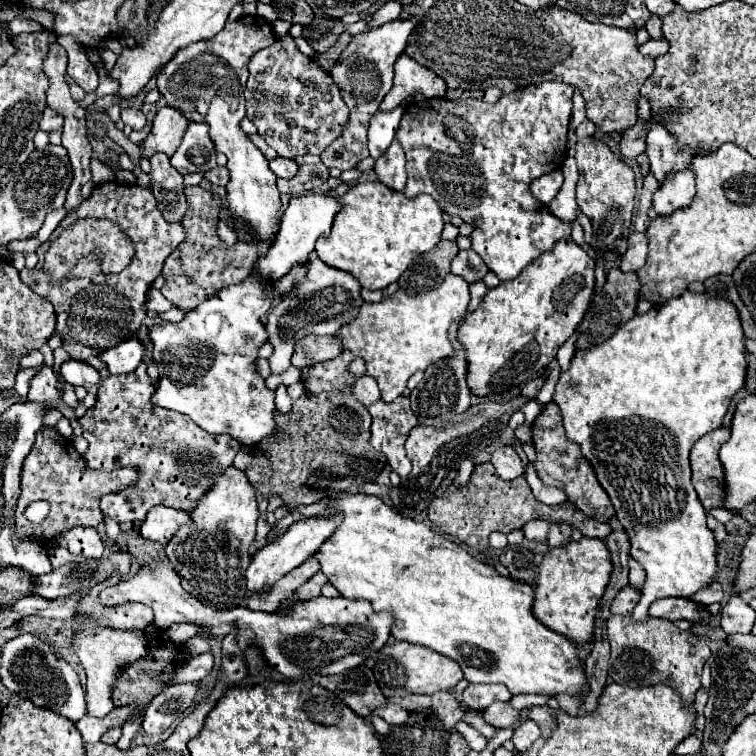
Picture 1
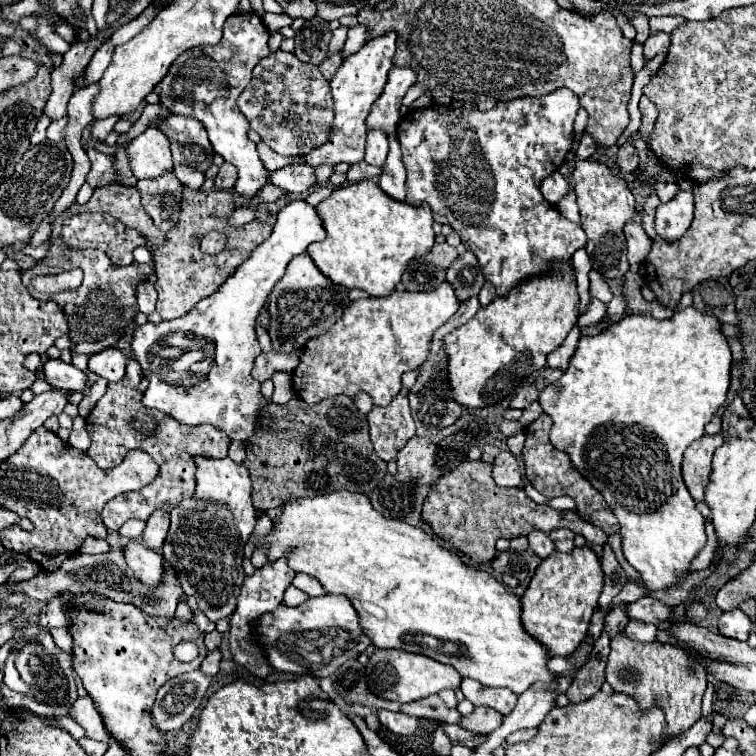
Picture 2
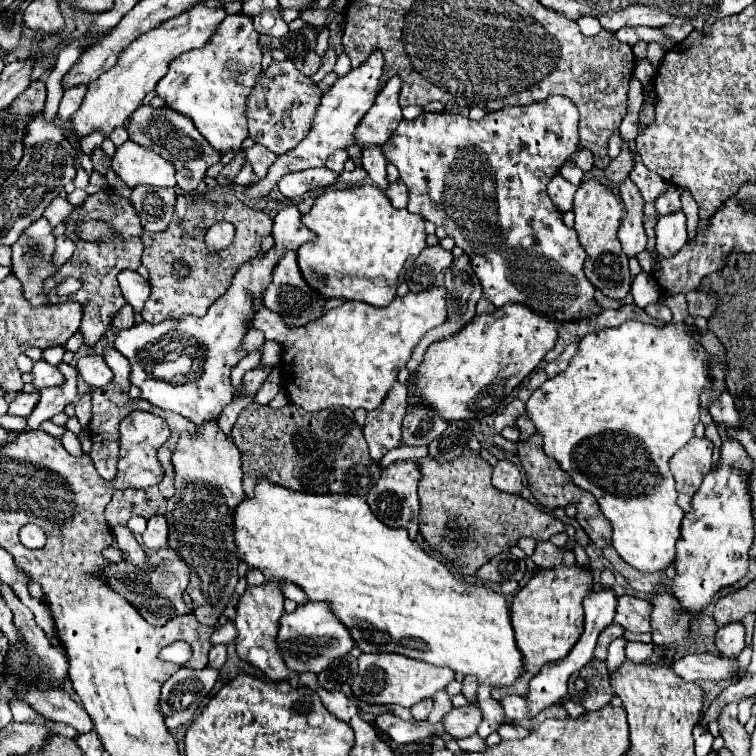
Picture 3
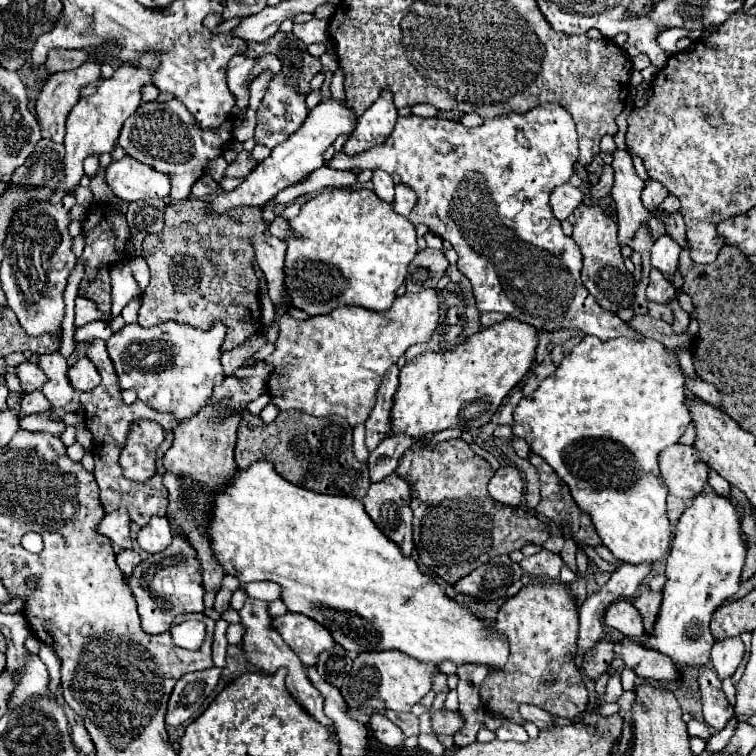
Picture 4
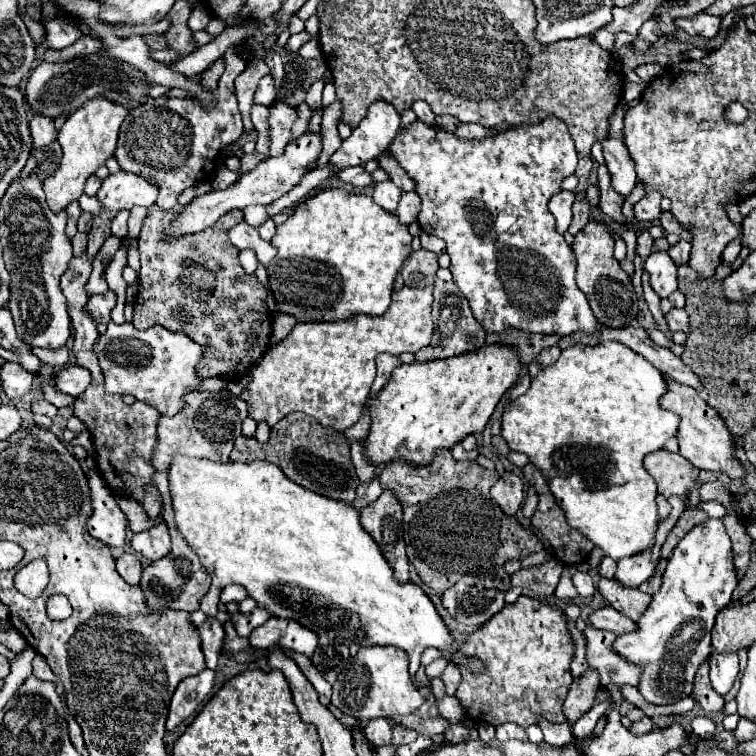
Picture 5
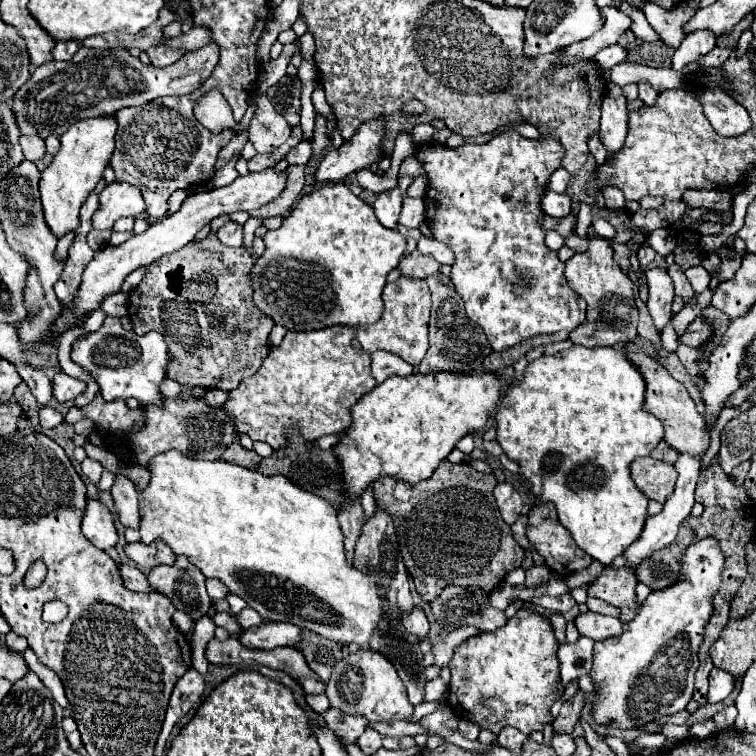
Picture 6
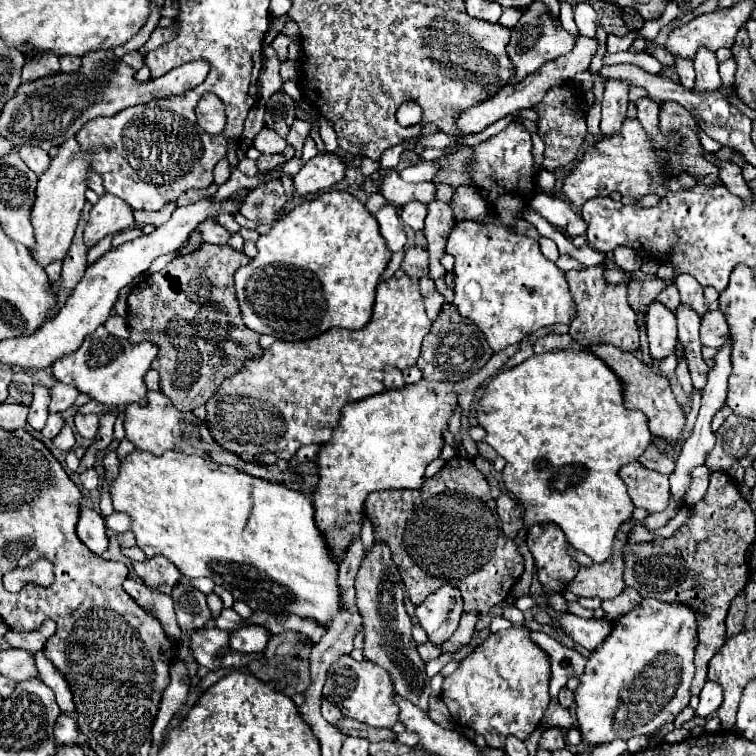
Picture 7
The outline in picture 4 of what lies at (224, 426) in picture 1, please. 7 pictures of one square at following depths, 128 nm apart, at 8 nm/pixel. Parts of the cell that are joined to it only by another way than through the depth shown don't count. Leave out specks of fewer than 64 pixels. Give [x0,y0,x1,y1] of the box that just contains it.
[106,216,292,420]

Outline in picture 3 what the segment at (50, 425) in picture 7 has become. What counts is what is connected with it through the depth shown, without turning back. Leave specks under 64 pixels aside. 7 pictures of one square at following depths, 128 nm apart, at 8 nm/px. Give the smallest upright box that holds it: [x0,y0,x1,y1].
[8,390,40,416]

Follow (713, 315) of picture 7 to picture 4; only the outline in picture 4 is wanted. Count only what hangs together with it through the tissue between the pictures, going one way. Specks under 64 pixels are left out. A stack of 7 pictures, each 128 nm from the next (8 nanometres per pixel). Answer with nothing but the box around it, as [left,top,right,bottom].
[650,304,674,324]

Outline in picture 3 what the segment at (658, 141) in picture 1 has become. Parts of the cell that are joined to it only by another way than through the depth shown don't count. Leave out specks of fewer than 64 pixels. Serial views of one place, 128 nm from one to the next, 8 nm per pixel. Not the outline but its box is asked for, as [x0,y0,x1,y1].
[633,60,682,216]

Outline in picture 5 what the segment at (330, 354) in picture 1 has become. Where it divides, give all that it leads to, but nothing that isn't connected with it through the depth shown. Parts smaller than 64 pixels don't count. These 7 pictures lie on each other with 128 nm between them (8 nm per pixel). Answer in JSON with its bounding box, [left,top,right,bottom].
[152,390,248,472]

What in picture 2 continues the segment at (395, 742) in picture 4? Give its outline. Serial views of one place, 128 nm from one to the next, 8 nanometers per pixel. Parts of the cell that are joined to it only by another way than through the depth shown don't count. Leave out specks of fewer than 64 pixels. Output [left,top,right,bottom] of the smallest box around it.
[378,710,478,742]

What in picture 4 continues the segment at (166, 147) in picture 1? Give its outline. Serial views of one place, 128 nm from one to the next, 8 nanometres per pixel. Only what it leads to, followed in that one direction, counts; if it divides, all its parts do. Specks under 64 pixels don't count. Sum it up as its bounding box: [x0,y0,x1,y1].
[106,156,170,202]

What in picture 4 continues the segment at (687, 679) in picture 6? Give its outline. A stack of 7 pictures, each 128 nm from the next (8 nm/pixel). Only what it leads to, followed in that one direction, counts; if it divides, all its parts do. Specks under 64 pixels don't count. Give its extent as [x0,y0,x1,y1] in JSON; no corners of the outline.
[644,488,746,682]

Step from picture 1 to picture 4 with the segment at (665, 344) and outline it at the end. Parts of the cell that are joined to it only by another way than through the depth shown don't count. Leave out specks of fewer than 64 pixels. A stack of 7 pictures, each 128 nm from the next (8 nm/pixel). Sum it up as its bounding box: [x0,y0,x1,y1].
[512,336,690,702]

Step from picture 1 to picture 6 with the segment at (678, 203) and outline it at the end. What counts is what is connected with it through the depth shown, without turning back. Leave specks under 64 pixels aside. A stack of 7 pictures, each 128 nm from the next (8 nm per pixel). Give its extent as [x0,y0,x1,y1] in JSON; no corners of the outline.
[646,268,674,334]

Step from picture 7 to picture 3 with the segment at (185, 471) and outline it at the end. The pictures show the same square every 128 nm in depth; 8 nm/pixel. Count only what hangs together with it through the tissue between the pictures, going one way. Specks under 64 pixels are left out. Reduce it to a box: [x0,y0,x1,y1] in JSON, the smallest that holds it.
[234,478,524,738]

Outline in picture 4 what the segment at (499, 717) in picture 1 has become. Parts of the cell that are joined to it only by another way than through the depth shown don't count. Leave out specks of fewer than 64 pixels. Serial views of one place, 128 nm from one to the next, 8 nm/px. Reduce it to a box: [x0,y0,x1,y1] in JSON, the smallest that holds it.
[432,710,462,734]

